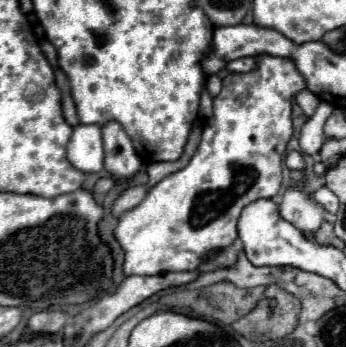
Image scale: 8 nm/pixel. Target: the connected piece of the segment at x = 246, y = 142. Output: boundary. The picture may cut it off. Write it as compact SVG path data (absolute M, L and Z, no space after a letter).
M258 56L256 58L258 62L258 68L252 70L252 72L246 72L246 74L228 74L224 80L222 80L222 90L220 94L214 98L214 116L210 120L206 120L206 126L202 130L202 140L198 144L198 150L194 152L190 164L180 170L180 172L174 172L170 176L166 176L164 180L160 180L150 192L148 196L132 210L124 212L124 216L120 216L118 220L118 226L114 228L114 238L118 240L120 248L124 250L124 274L126 276L132 276L132 274L138 274L138 276L154 276L154 274L166 274L166 272L182 272L182 270L198 270L210 256L210 252L220 252L224 250L226 246L230 246L236 238L238 238L238 230L236 230L236 224L238 224L238 216L242 212L244 206L248 206L250 202L254 200L260 200L260 198L274 198L276 192L280 190L280 184L282 184L282 156L284 156L284 150L286 150L286 144L292 136L292 120L290 120L290 114L292 114L292 98L306 88L306 82L304 78L300 76L300 72L296 70L294 62L288 60L288 58L274 58L274 56Z

